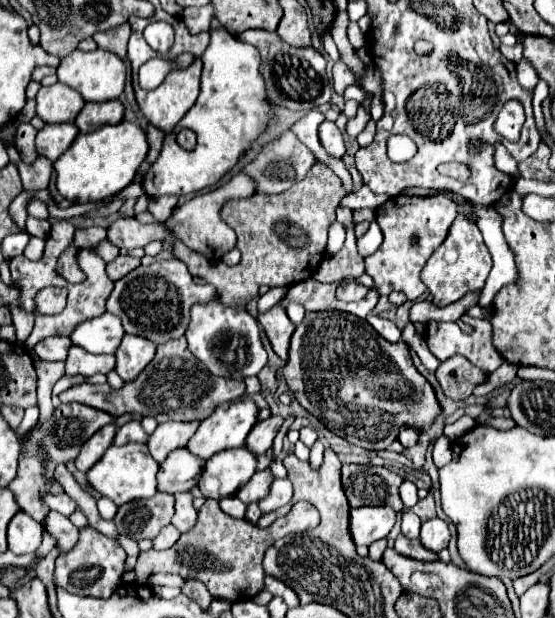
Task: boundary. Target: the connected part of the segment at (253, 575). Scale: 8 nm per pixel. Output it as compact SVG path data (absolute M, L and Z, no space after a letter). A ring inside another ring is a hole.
M207 500L199 510L197 524L181 534L181 538L169 550L157 552L147 550L137 556L137 564L133 568L133 582L139 586L149 586L149 578L153 574L179 574L183 578L201 580L213 598L227 600L227 602L241 602L251 600L255 594L263 590L263 554L269 546L273 546L279 538L293 534L293 532L307 532L313 530L320 522L317 509L309 502L299 501L287 516L277 518L271 526L259 528L247 520L235 520L223 510L219 510L217 500Z

